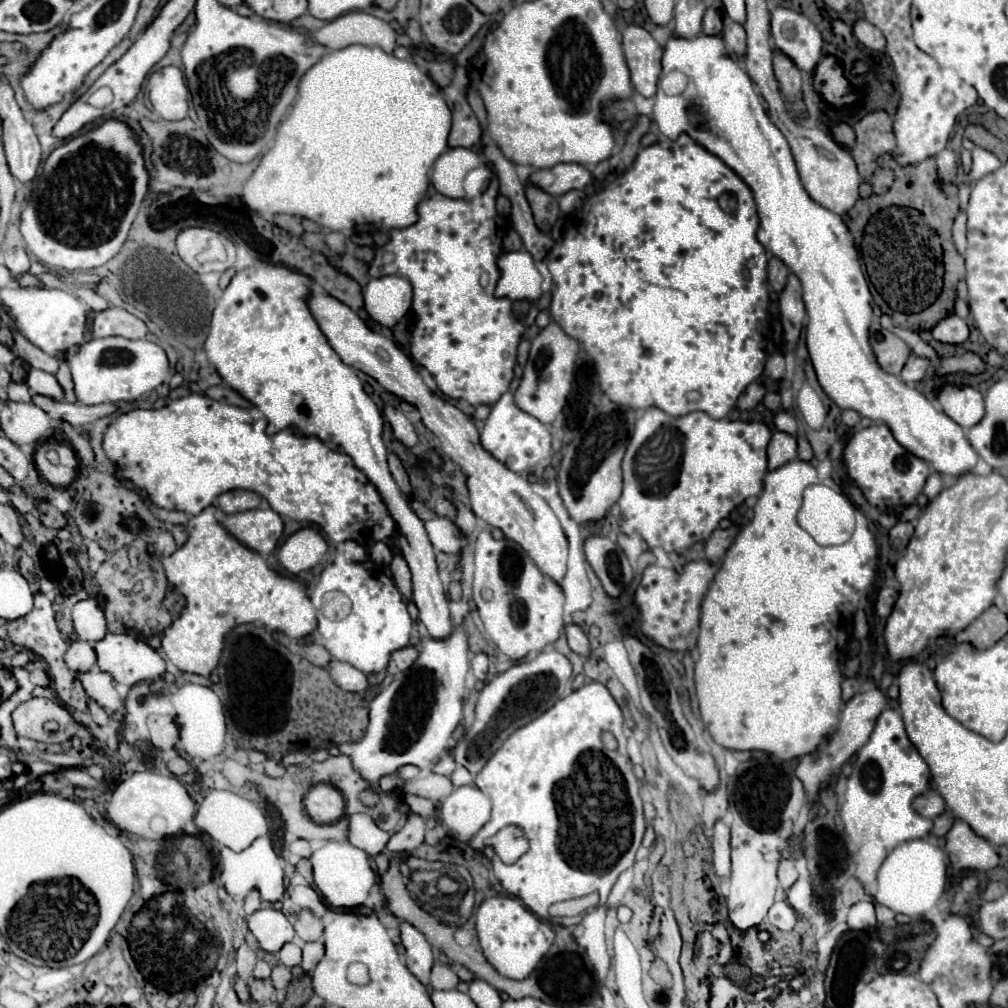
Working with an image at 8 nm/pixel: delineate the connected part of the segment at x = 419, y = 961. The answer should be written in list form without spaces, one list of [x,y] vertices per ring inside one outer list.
[[[408,922],[400,924],[400,936],[402,936],[402,944],[406,948],[406,966],[408,970],[424,984],[430,984],[430,970],[434,966],[434,956],[432,956],[432,948],[430,942],[426,940],[426,936],[414,928]]]

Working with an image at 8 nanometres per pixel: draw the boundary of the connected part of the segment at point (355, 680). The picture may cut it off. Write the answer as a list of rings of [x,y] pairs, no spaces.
[[[332,660],[332,664],[328,666],[328,672],[330,672],[332,680],[346,692],[364,692],[370,686],[364,672],[352,668],[350,664],[344,664],[344,662]]]

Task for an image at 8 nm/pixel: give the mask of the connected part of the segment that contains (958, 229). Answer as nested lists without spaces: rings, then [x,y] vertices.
[[[962,210],[958,212],[958,216],[954,220],[952,236],[954,236],[954,244],[956,244],[958,252],[964,254],[964,250],[966,250],[966,214]]]

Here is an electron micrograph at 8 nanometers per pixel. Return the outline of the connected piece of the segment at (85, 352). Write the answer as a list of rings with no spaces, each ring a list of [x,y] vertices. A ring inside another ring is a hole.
[[[124,336],[92,338],[82,344],[68,362],[80,404],[132,402],[154,392],[170,374],[170,362],[162,346],[148,340],[128,340]]]

